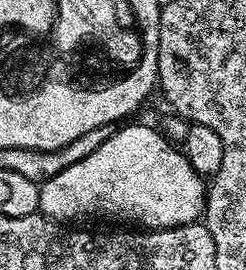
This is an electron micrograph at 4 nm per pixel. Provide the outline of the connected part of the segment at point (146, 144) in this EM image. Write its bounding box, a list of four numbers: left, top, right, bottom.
[39,123,207,231]

